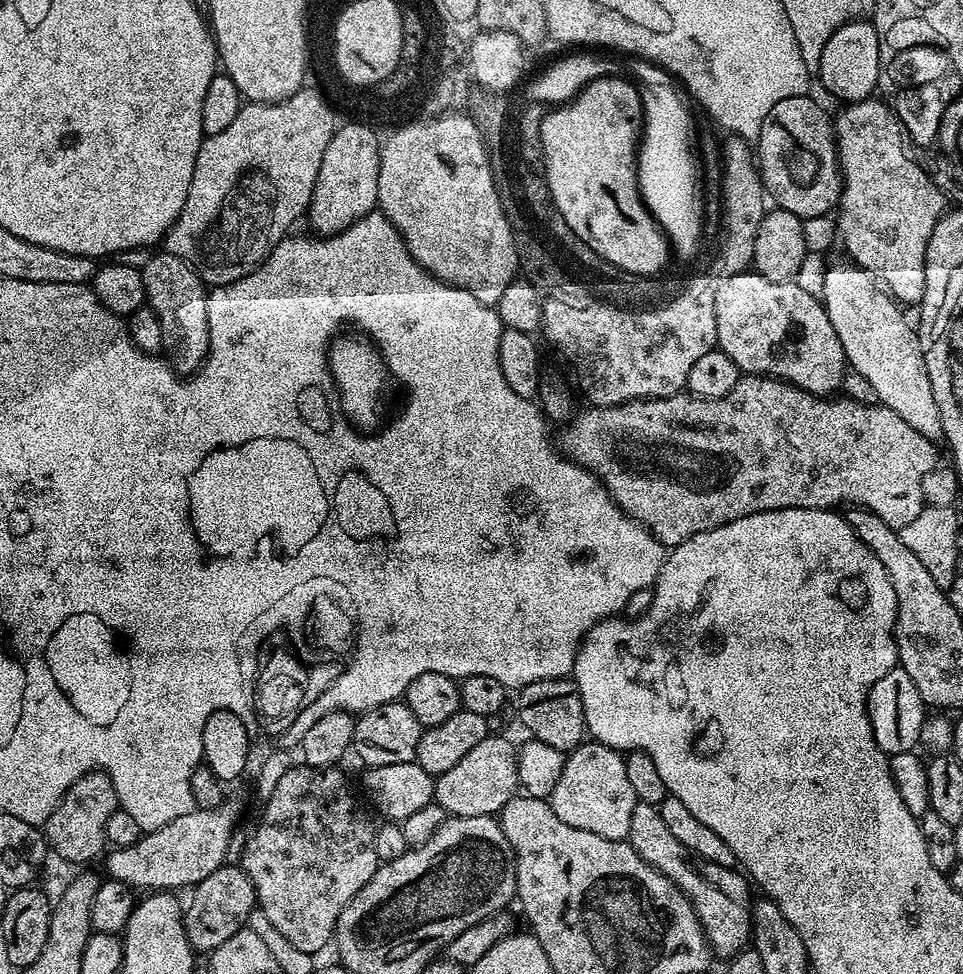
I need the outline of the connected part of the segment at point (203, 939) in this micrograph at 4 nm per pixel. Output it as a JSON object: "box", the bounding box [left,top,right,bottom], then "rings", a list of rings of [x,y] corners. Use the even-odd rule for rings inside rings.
{"box":[184,862,257,954],"rings":[[[225,862],[212,874],[203,878],[191,889],[192,901],[184,908],[184,929],[193,953],[211,954],[226,942],[231,935],[248,923],[248,916],[257,907],[256,891],[243,867],[236,868],[231,862]]]}

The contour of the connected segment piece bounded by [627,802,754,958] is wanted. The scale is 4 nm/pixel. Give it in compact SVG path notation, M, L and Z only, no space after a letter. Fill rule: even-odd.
M636 803L634 814L630 818L627 843L632 845L632 849L647 864L666 874L666 878L670 878L670 882L674 882L674 886L678 886L678 890L686 894L700 919L700 925L704 927L708 946L717 957L731 958L737 956L743 948L749 947L754 895L752 896L753 889L749 881L736 868L718 866L686 850L686 846L682 846L682 842L678 842L678 838L670 834L670 829L666 827L666 822L662 822L662 814L655 804Z

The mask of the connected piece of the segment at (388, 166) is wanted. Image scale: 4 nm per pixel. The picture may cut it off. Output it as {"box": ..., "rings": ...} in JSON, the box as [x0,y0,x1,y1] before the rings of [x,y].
{"box":[378,111,520,306],"rings":[[[463,111],[408,122],[380,146],[378,208],[398,230],[408,253],[432,276],[462,290],[470,290],[478,302],[496,306],[520,272],[514,234],[504,216],[495,188],[483,138],[474,120]]]}

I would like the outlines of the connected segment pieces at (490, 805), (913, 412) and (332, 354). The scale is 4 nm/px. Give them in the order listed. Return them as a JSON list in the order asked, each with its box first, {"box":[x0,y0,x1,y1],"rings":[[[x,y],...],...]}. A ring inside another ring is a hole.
[{"box":[434,734,521,816],"rings":[[[489,734],[454,766],[454,770],[446,770],[446,774],[435,777],[434,800],[445,808],[448,816],[496,816],[517,795],[521,787],[519,780],[517,745],[512,745],[504,736]]]},{"box":[822,262,944,442],"rings":[[[851,262],[828,266],[825,270],[825,286],[822,303],[830,318],[830,326],[838,333],[842,342],[844,359],[852,372],[857,372],[877,391],[879,403],[894,410],[909,426],[914,426],[927,440],[936,442],[944,435],[938,414],[938,402],[934,402],[934,390],[930,386],[930,374],[926,374],[926,362],[922,354],[920,338],[915,327],[908,325],[905,309],[881,285],[875,276],[865,268],[857,268]]]},{"box":[328,335,390,434],"rings":[[[339,335],[333,339],[328,349],[328,369],[332,371],[332,381],[340,393],[340,407],[344,415],[359,431],[372,434],[385,423],[384,391],[388,388],[390,373],[375,344],[361,335]]]}]

